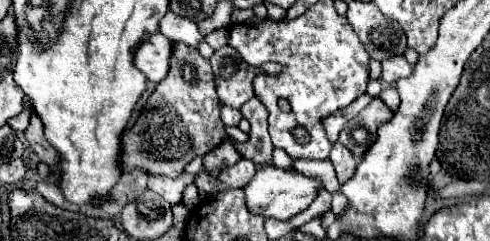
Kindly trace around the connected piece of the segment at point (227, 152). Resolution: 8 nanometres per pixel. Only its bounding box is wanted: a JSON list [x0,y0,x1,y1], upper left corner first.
[203,140,241,170]

